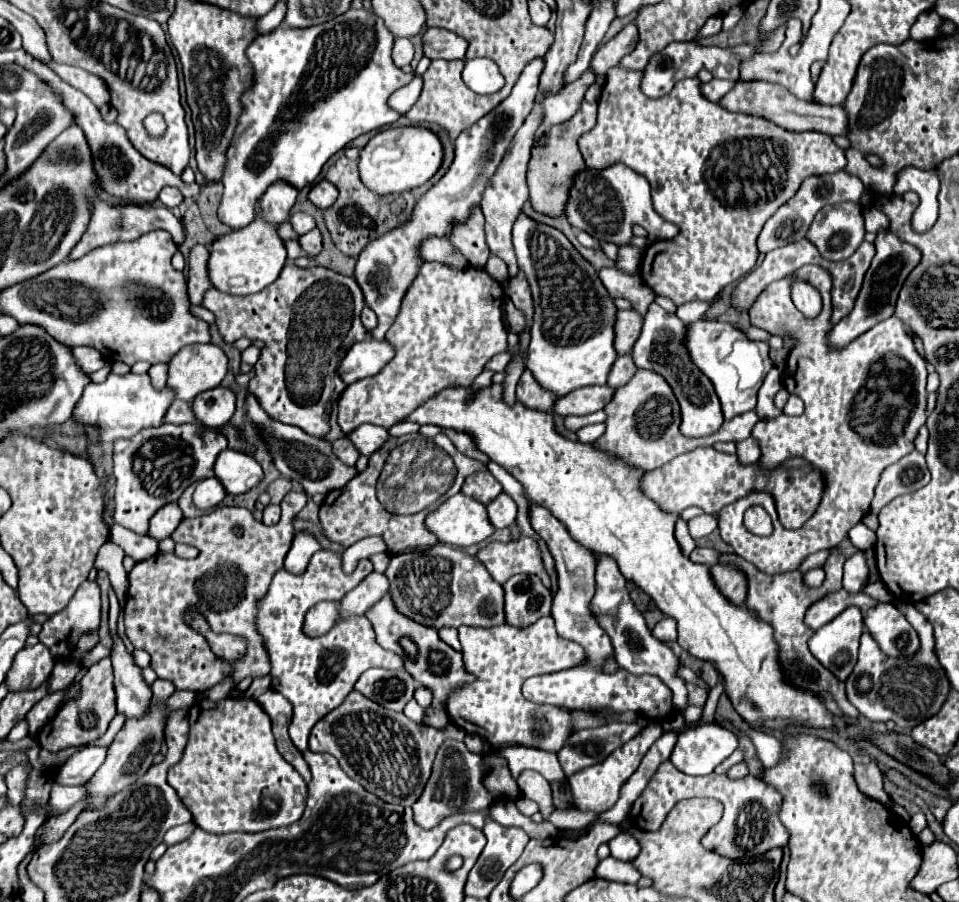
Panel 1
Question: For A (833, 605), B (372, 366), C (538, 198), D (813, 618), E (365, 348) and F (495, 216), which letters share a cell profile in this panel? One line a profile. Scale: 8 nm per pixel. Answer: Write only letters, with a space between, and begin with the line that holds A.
A D
B E
C
F

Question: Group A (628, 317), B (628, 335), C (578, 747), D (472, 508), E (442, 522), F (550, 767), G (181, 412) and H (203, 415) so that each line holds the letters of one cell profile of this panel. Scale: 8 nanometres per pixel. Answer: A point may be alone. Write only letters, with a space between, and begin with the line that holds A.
A B
C
D E
F
G
H

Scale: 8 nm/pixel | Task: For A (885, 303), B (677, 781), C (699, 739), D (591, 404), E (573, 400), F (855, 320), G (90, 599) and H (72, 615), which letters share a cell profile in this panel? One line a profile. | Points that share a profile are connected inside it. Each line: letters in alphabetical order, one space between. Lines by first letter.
A F
B
C
D E
G H

